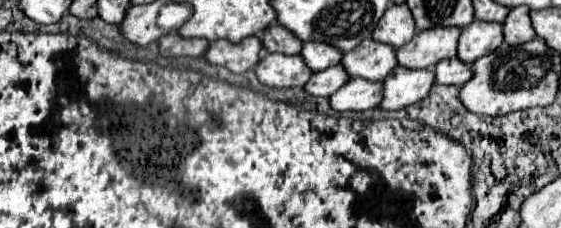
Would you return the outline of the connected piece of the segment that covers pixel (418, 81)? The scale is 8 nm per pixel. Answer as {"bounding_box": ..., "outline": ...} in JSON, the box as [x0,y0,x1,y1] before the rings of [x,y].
{"bounding_box":[378,66,434,110],"outline":[[[396,66],[396,70],[392,70],[392,74],[388,74],[388,78],[384,78],[382,84],[384,84],[384,94],[378,108],[402,110],[428,96],[430,88],[434,86],[434,72],[408,70],[408,68]]]}

